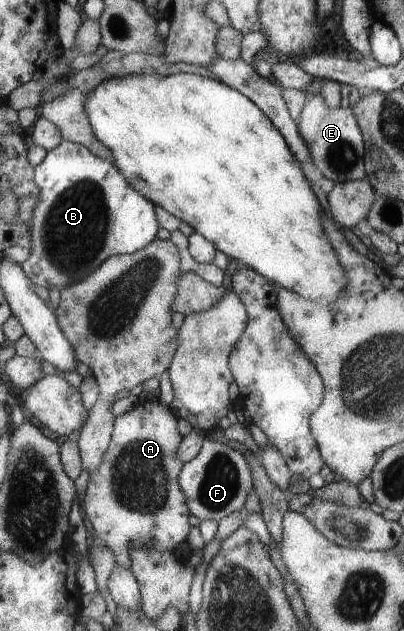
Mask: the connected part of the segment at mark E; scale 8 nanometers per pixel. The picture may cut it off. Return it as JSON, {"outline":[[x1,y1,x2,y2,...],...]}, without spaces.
{"outline":[[308,94,299,130,310,150,316,167,332,182,351,182,367,177,365,168,366,142,352,107,332,107,320,94]]}

